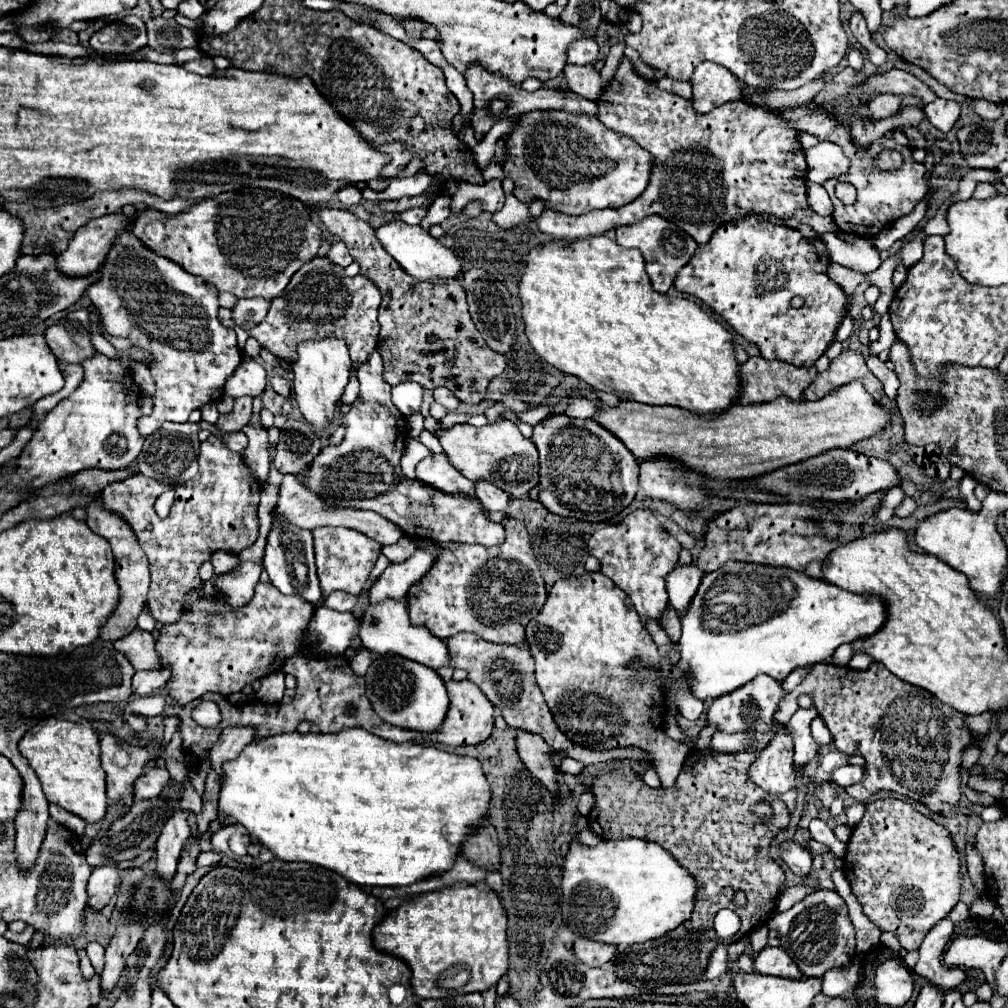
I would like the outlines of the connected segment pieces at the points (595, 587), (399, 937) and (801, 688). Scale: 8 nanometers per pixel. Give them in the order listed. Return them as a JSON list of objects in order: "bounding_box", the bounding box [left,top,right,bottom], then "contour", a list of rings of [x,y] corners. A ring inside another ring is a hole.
[{"bounding_box":[526,572,690,786],"contour":[[[586,572],[578,578],[554,582],[540,614],[528,622],[526,640],[536,660],[536,682],[550,706],[550,712],[554,714],[558,728],[574,744],[582,744],[594,750],[638,746],[654,758],[654,766],[662,786],[674,786],[690,750],[685,744],[662,732],[665,721],[664,696],[660,686],[656,686],[660,684],[660,680],[652,676],[644,678],[642,684],[642,680],[632,676],[634,672],[628,668],[628,662],[636,656],[640,656],[644,664],[662,668],[668,668],[668,660],[658,654],[654,640],[646,632],[640,616],[636,616],[636,610],[632,608],[622,588],[616,588],[616,584],[612,584],[612,580],[608,580],[608,576],[604,576],[602,572]]]},{"bounding_box":[372,884,510,998],"contour":[[[462,884],[420,894],[410,902],[404,902],[374,928],[372,938],[378,950],[402,958],[410,966],[410,982],[418,998],[450,998],[468,992],[484,992],[496,986],[498,980],[508,972],[510,950],[506,926],[508,914],[502,906],[502,898],[494,890],[482,890],[476,884]]]},{"bounding_box":[774,662,974,812],"contour":[[[872,662],[868,670],[816,664],[786,700],[780,702],[774,722],[790,722],[798,710],[796,696],[800,694],[812,698],[840,752],[864,756],[868,772],[862,784],[872,794],[878,790],[892,790],[910,796],[936,812],[950,810],[958,804],[962,796],[962,754],[974,742],[974,734],[964,722],[964,712],[956,712],[952,706],[944,706],[936,700],[928,690],[896,678],[880,662]]]}]

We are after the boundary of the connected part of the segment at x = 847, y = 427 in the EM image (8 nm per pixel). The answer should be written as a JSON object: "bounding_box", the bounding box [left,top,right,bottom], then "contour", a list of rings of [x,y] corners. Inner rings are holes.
{"bounding_box":[594,382,890,480],"contour":[[[852,382],[838,388],[836,392],[830,392],[828,396],[816,402],[774,400],[774,402],[768,402],[766,406],[760,406],[760,404],[738,406],[738,408],[724,410],[722,414],[696,414],[696,412],[688,412],[676,406],[650,406],[650,404],[624,400],[616,408],[602,406],[602,412],[598,412],[594,420],[600,422],[610,432],[614,432],[620,440],[624,440],[626,448],[638,460],[662,454],[662,456],[672,456],[680,460],[682,464],[688,464],[688,468],[696,468],[696,472],[706,472],[706,476],[710,478],[740,480],[740,478],[762,476],[770,470],[800,462],[804,458],[812,458],[832,448],[846,448],[882,430],[884,424],[890,422],[890,414],[882,408],[882,404],[874,402],[874,398],[864,390],[860,382]]]}

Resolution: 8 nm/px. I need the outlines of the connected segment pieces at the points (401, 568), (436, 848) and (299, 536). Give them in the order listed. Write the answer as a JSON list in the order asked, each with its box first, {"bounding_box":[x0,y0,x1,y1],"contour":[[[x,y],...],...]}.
[{"bounding_box":[368,550,434,606],"contour":[[[416,550],[416,554],[406,562],[388,564],[388,568],[368,590],[368,606],[376,606],[384,600],[404,600],[408,588],[416,584],[428,572],[428,568],[432,568],[432,564],[434,558],[424,550]]]},{"bounding_box":[218,728,490,886],"contour":[[[358,728],[342,730],[336,734],[290,732],[290,734],[268,736],[262,740],[252,740],[250,744],[246,744],[246,748],[240,752],[238,758],[224,762],[222,770],[224,770],[224,774],[220,780],[220,794],[218,794],[218,814],[220,816],[232,818],[234,824],[242,824],[276,858],[280,858],[284,862],[318,864],[322,868],[338,872],[348,882],[358,884],[358,886],[406,886],[406,884],[414,884],[426,876],[432,876],[436,872],[448,870],[452,866],[454,856],[460,852],[468,830],[472,826],[476,826],[484,814],[488,814],[488,802],[490,802],[490,786],[486,782],[486,776],[484,776],[478,760],[448,754],[446,750],[426,746],[426,744],[414,744],[414,742],[398,744],[398,742],[378,738],[376,734],[372,734],[368,730],[358,730]]]},{"bounding_box":[264,520,322,604],"contour":[[[274,520],[272,530],[268,534],[266,542],[266,554],[264,554],[264,570],[270,576],[270,582],[282,592],[282,594],[298,594],[304,600],[316,604],[322,598],[320,582],[316,576],[316,564],[314,564],[314,550],[312,550],[312,532],[304,528],[296,528],[294,524],[284,524],[284,520]]]}]

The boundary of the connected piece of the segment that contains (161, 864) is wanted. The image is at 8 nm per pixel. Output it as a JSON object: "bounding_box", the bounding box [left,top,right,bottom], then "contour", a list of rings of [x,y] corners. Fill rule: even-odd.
{"bounding_box":[156,812,190,880],"contour":[[[172,812],[172,816],[164,822],[164,828],[156,840],[156,872],[164,880],[172,880],[176,874],[176,864],[180,860],[180,852],[190,838],[190,826],[186,822],[186,812]]]}

